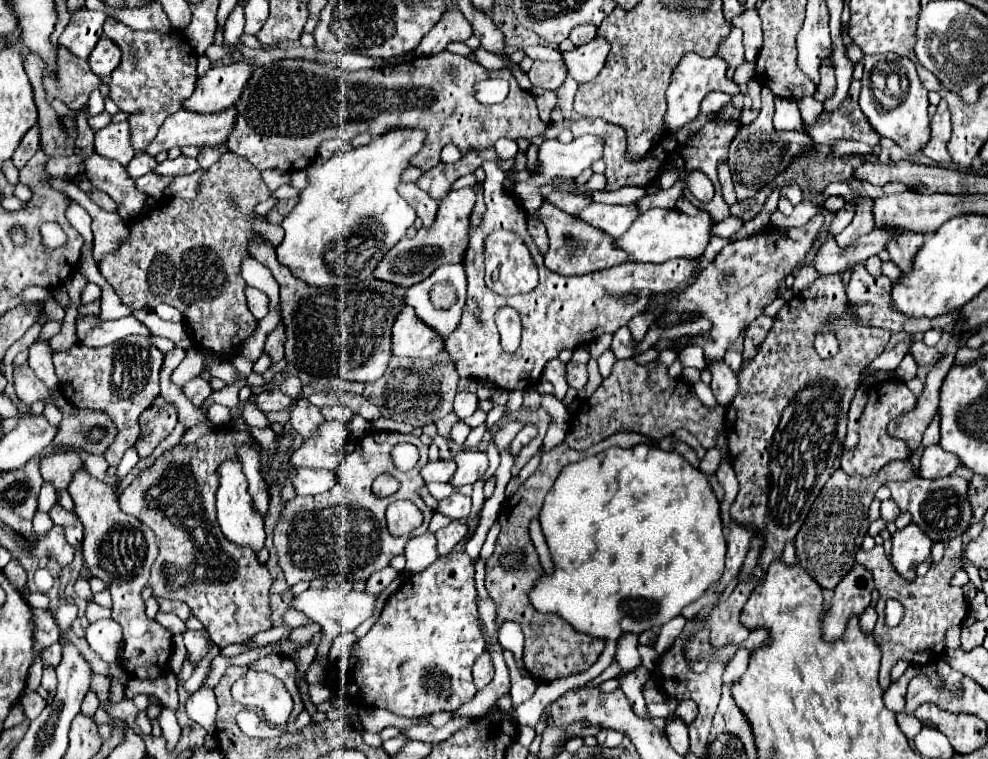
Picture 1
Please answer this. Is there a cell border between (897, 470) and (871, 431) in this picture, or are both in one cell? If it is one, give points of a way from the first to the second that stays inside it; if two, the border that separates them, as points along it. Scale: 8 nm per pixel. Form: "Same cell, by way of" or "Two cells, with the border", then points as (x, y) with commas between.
Two cells, with the border (862, 477), (875, 476), (875, 474), (879, 474), (881, 468), (884, 468), (884, 465), (887, 465), (889, 462), (892, 462), (893, 460), (908, 459)

